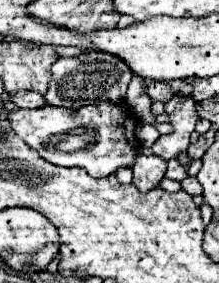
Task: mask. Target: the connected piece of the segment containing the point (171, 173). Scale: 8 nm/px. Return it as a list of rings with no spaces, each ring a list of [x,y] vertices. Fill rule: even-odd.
[[[171,159],[171,161],[167,161],[167,175],[165,177],[175,179],[175,181],[183,181],[187,177],[187,169],[177,159]]]

